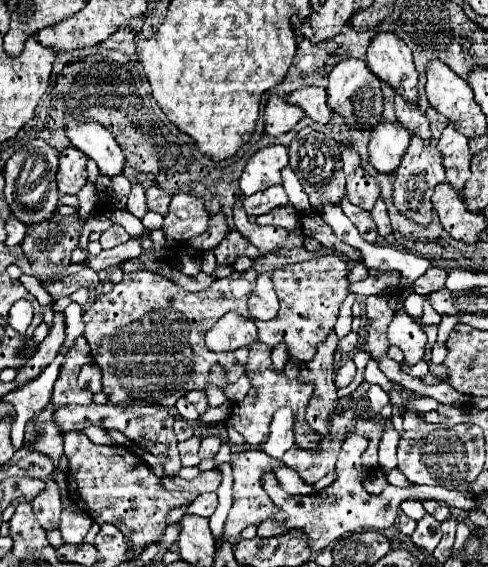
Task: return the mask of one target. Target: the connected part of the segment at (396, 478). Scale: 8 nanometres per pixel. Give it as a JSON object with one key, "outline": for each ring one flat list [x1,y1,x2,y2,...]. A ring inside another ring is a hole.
{"outline":[[394,468,391,471,385,473,387,481,397,487,412,486,412,483,406,479,406,477,397,469]]}

